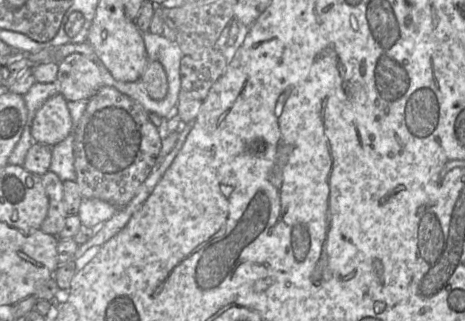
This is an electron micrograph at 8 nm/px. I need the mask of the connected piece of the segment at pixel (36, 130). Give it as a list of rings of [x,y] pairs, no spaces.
[[[60,94],[48,98],[37,110],[31,125],[35,143],[53,147],[62,142],[71,132],[72,118],[67,100]]]

